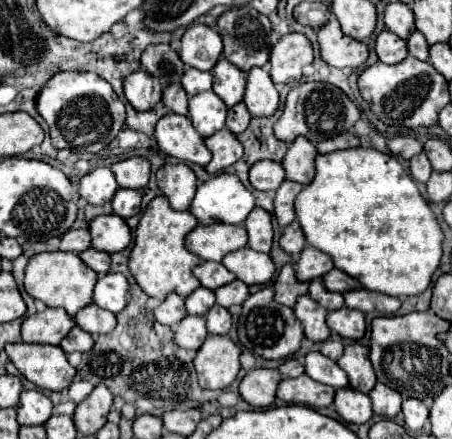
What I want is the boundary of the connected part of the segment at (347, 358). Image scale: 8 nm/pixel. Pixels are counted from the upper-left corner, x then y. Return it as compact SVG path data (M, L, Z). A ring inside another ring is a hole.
M358 342L346 344L344 346L344 352L342 352L342 356L338 358L336 364L348 374L350 386L354 390L362 390L364 394L368 394L374 388L376 374L372 370L372 364L370 364L368 348L366 346L362 346Z

